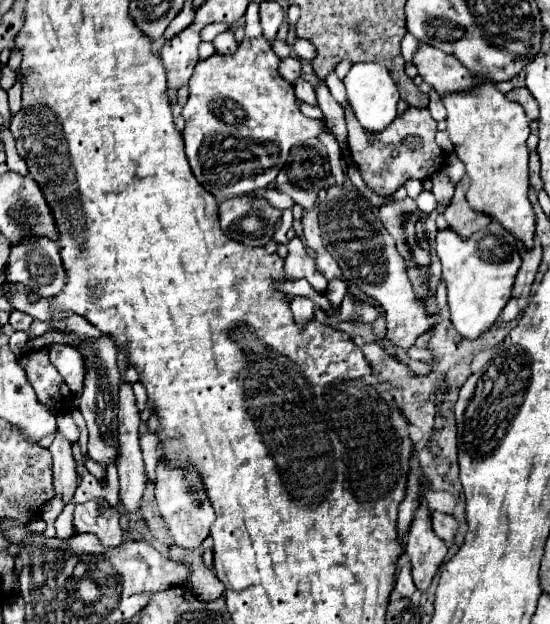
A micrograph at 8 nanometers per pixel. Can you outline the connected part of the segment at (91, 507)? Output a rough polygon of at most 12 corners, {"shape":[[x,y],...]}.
{"shape":[[98,499],[77,504],[74,530],[110,548],[122,542],[120,514]]}

